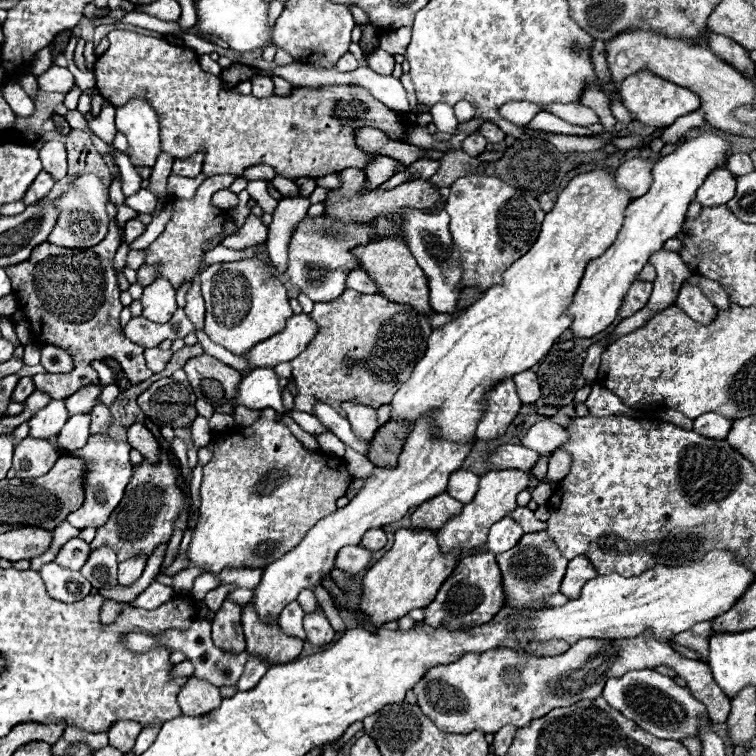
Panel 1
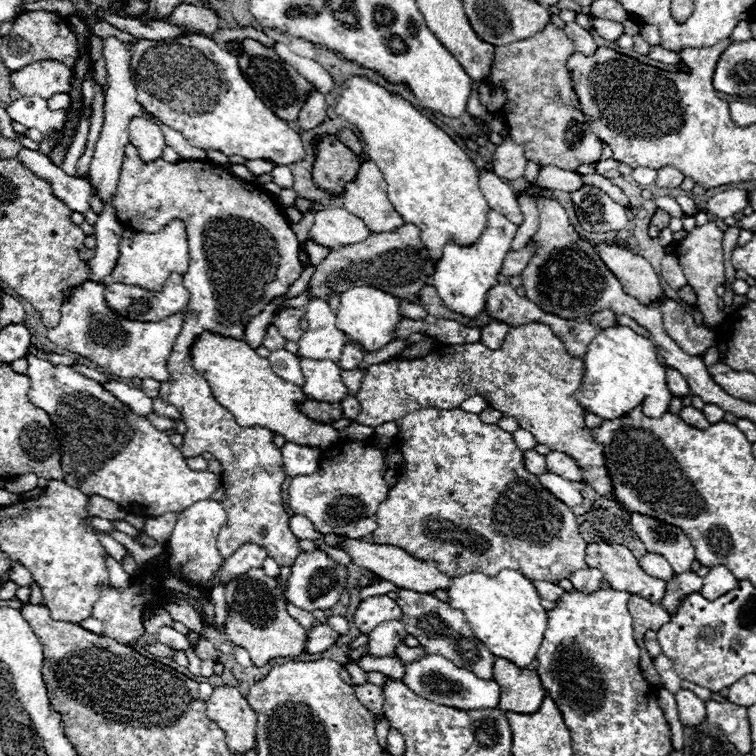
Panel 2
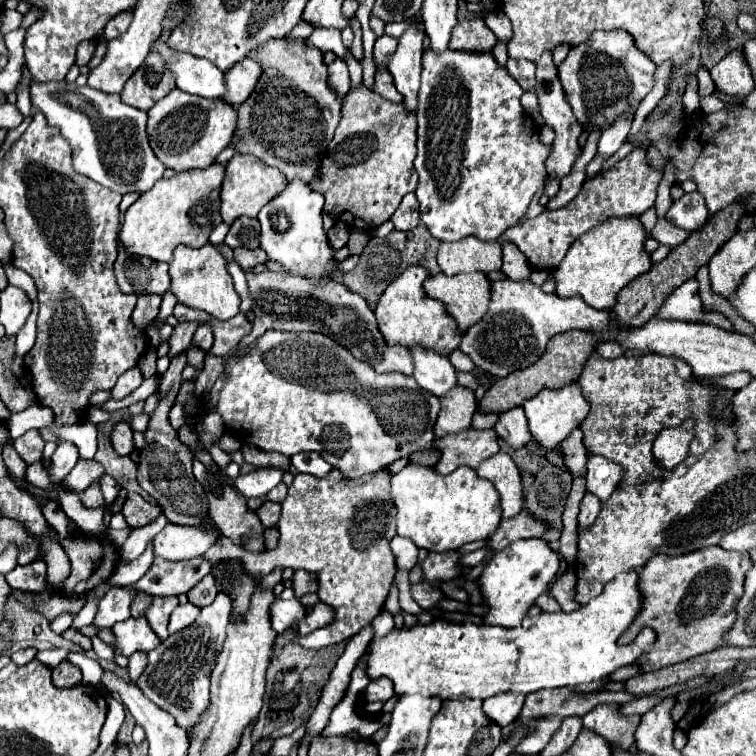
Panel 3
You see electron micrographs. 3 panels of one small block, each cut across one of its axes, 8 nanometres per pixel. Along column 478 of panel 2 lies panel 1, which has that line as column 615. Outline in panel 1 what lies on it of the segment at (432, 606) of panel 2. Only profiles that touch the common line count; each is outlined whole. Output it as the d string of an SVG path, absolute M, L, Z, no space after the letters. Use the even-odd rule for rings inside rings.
M642 634L638 638L632 640L592 640L592 638L584 638L578 640L574 646L570 646L568 652L560 654L560 656L548 656L548 658L538 658L538 656L518 656L512 650L490 650L484 654L464 654L460 660L446 664L446 666L436 666L430 668L424 678L414 686L414 692L418 696L418 706L420 710L442 730L442 732L456 732L456 734L464 734L464 732L472 732L472 730L480 730L484 734L494 734L496 730L500 730L506 724L512 726L526 726L530 724L534 718L546 716L550 710L554 708L562 708L568 704L574 704L578 700L588 700L588 698L598 698L602 694L602 688L608 680L608 676L624 676L624 672L628 672L628 668L656 668L656 666L668 666L674 668L676 674L680 678L684 678L688 682L688 688L692 692L692 696L696 700L700 700L702 704L706 704L708 708L708 716L712 722L726 722L728 714L730 714L730 700L722 694L720 686L714 682L712 678L712 670L698 660L688 660L684 656L680 656L678 652L674 652L674 648L666 642L658 642L654 640L652 634Z

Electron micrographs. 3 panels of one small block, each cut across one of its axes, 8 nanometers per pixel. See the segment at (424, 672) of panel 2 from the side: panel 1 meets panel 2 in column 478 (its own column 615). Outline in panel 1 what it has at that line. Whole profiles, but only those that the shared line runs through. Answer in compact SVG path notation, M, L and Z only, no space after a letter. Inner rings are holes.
M630 670L622 678L608 678L602 698L634 720L640 728L646 732L652 732L654 736L666 738L666 740L684 740L684 738L694 738L700 732L700 726L708 722L708 712L706 706L696 700L688 688L678 686L670 676L664 676L656 670Z

